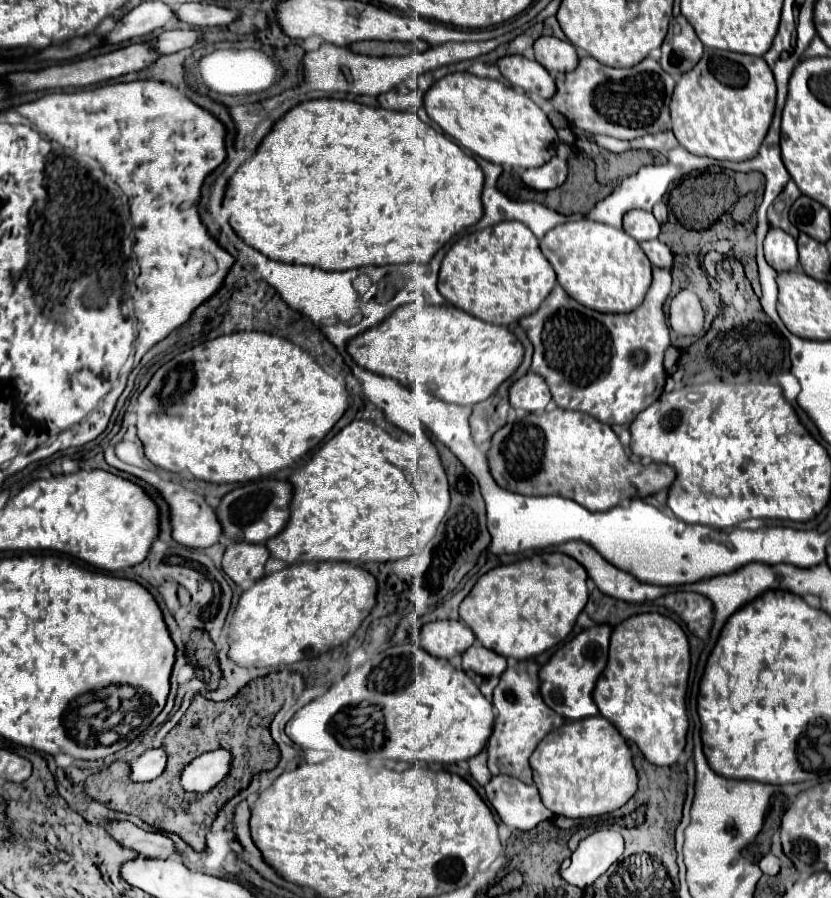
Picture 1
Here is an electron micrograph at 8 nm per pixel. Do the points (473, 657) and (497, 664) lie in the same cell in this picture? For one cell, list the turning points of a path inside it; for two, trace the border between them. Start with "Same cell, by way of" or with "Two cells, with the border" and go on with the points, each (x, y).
Same cell, by way of (479, 670)

